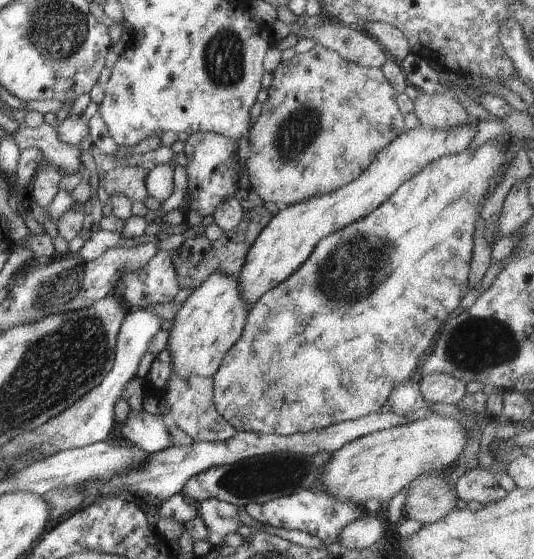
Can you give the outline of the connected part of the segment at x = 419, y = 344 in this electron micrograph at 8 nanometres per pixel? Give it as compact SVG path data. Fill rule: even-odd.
M506 137L487 141L476 149L462 150L456 155L447 155L429 163L419 174L400 185L384 203L372 213L364 216L348 227L322 238L310 257L280 285L261 295L249 309L240 339L226 352L218 371L212 379L214 384L213 400L219 414L237 432L258 432L291 436L296 432L309 432L322 429L346 420L355 420L372 412L378 412L386 403L392 390L411 379L418 372L424 351L428 349L432 337L439 333L448 315L459 306L460 300L469 291L470 262L474 247L474 232L483 199L502 178L505 168L506 151L514 148Z

